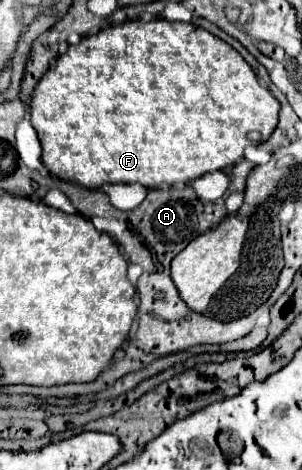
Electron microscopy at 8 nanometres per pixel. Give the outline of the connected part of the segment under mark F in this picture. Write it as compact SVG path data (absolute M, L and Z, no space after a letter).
M135 19L125 21L117 27L107 27L99 31L97 35L83 37L77 45L69 45L65 53L57 57L57 65L49 69L43 79L37 83L33 99L31 99L31 123L37 131L41 149L43 149L43 165L45 169L63 179L63 181L75 181L87 189L99 189L103 183L139 183L143 187L157 187L161 183L175 185L175 183L191 183L193 179L213 173L219 169L225 169L229 165L235 165L243 159L243 151L247 145L257 145L259 141L253 141L251 135L259 133L261 143L269 139L269 135L277 127L277 115L279 115L279 101L271 95L269 89L265 89L251 65L223 39L211 35L209 31L195 27L193 23L181 23L181 21L167 21L167 19Z

